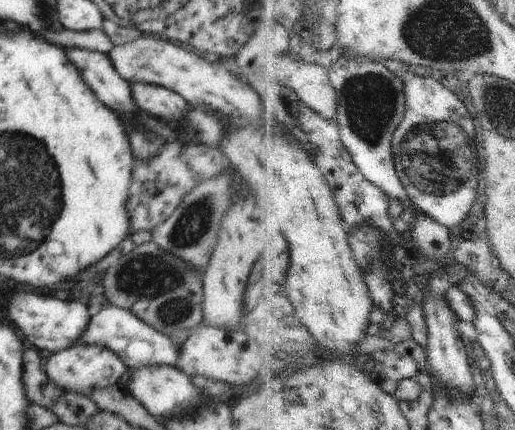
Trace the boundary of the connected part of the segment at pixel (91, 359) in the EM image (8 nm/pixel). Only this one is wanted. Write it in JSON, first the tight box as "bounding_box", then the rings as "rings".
{"bounding_box":[44,345,129,397],"rings":[[[74,345],[52,353],[46,360],[44,372],[62,391],[75,392],[90,397],[94,389],[123,383],[129,369],[117,354],[107,348],[98,345]]]}

